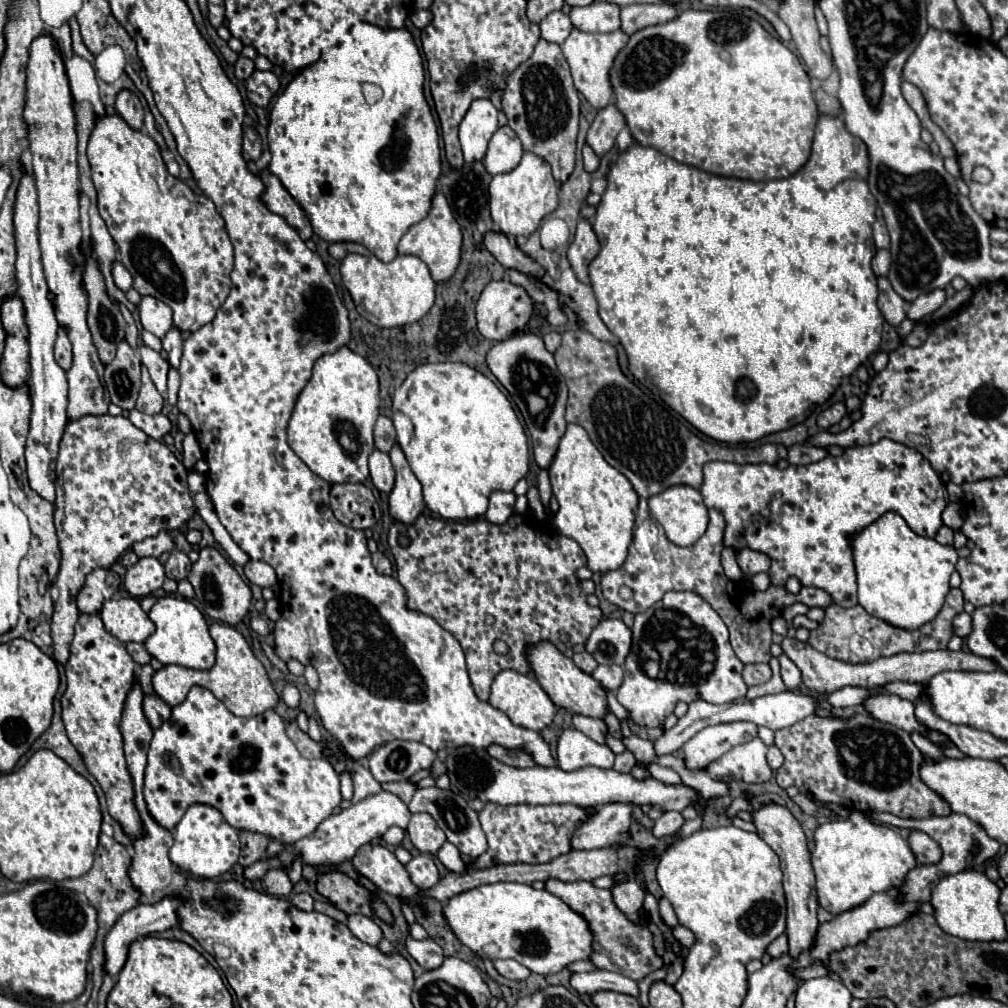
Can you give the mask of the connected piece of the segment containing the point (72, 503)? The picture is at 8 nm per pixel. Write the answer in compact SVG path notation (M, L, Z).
M82 416L66 424L64 438L60 442L60 452L56 460L56 504L54 504L54 524L60 544L60 570L56 586L60 596L54 604L52 616L52 648L54 660L64 664L70 654L70 642L74 638L74 624L80 616L76 606L76 596L84 586L88 572L96 568L110 568L134 542L148 536L156 536L160 530L176 530L194 514L194 500L186 484L186 468L170 452L164 442L152 440L142 430L138 430L124 416Z

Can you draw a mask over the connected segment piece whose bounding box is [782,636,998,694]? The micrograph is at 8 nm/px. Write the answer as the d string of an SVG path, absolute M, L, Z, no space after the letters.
M784 638L782 640L782 650L784 654L800 668L802 672L802 682L810 688L816 690L820 694L830 694L838 688L844 686L882 686L886 682L892 680L904 680L904 682L926 682L930 680L934 674L944 672L944 670L982 670L982 672L992 672L998 666L988 660L988 658L980 658L974 656L972 652L960 650L960 652L952 652L952 650L936 650L936 652L920 652L920 654L896 654L896 656L888 656L888 658L878 658L874 662L868 664L846 664L834 658L828 658L826 654L814 650L810 644L804 644L796 638Z

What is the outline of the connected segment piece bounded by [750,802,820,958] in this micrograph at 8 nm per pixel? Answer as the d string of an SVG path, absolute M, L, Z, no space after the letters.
M768 802L758 810L752 810L752 822L756 826L758 836L780 856L782 862L782 872L784 872L784 892L786 892L786 900L788 900L788 914L786 914L786 936L788 936L788 946L790 946L790 956L796 958L802 952L810 950L814 940L816 940L816 932L818 932L818 918L816 918L816 910L818 910L818 900L816 900L816 878L814 878L814 870L810 864L810 852L806 846L806 836L802 832L800 822L794 818L794 814L780 804Z

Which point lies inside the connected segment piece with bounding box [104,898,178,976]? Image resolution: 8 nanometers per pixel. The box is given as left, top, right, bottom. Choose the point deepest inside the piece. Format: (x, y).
(143, 919)

